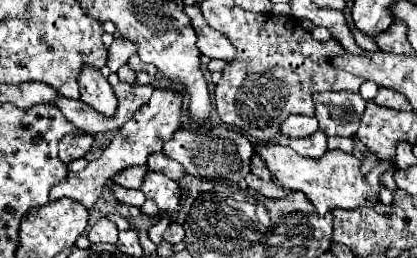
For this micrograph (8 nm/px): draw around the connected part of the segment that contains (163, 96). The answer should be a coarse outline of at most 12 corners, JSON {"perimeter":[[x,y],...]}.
{"perimeter":[[155,89],[103,155],[51,189],[87,209],[111,177],[145,165],[181,125],[181,95]]}

